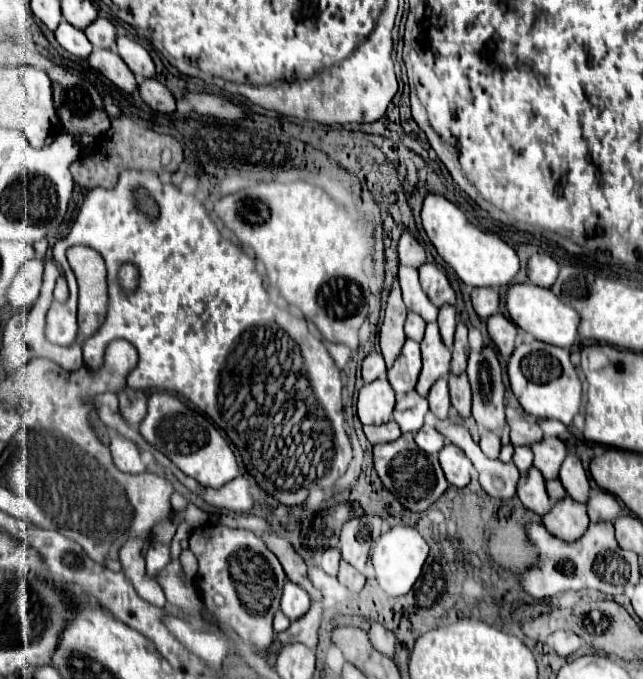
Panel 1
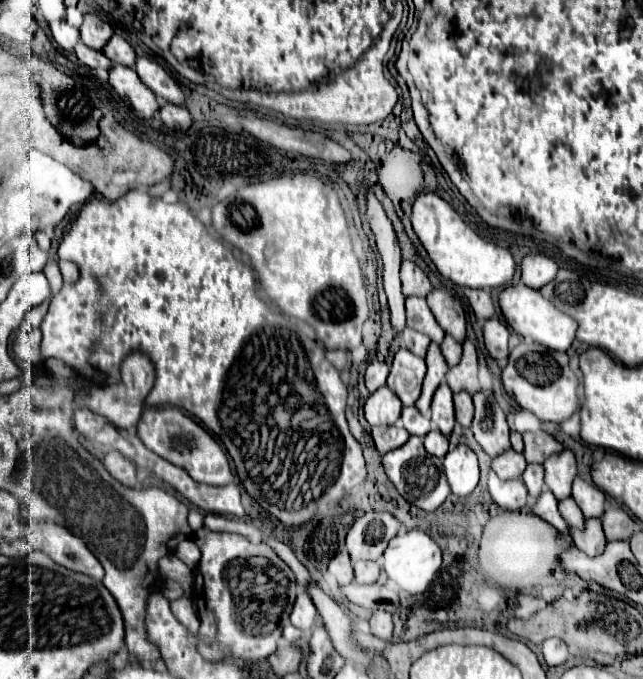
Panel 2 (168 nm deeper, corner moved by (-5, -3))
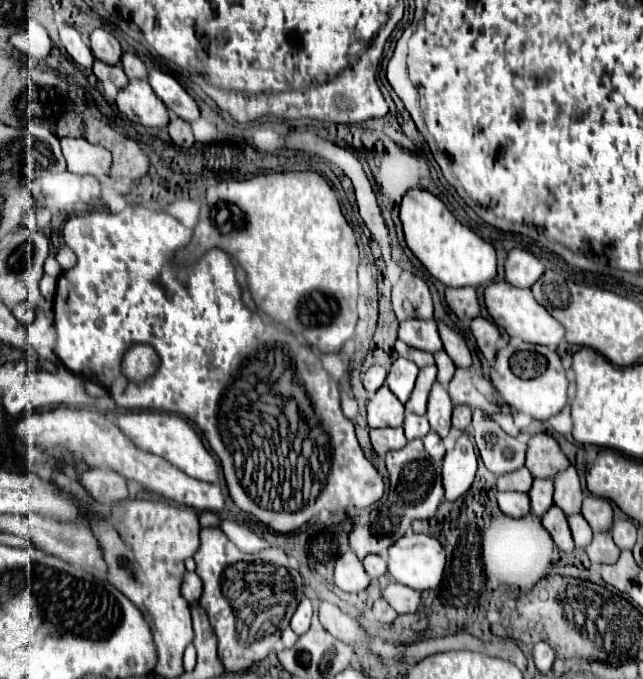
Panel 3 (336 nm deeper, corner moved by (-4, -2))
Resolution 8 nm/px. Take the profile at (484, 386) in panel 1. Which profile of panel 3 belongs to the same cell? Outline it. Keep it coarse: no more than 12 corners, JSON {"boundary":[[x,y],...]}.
{"boundary":[[480,408],[472,432],[484,466],[500,476],[524,466],[526,444]]}

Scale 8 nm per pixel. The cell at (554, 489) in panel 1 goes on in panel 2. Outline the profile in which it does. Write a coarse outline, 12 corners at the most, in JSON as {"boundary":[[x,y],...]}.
{"boundary":[[573,499],[561,501],[559,511],[569,527],[583,529],[585,517]]}

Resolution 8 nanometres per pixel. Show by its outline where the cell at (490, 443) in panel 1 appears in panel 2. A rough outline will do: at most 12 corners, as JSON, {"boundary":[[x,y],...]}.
{"boundary":[[509,449],[493,459],[499,479],[521,479],[527,461]]}

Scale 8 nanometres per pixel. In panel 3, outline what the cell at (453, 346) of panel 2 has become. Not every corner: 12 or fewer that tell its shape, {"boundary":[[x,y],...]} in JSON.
{"boundary":[[444,350],[434,354],[438,382],[446,386],[456,366]]}

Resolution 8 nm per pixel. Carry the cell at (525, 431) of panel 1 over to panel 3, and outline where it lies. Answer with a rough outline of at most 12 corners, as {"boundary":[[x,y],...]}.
{"boundary":[[550,434],[528,440],[526,468],[554,478],[568,464]]}

